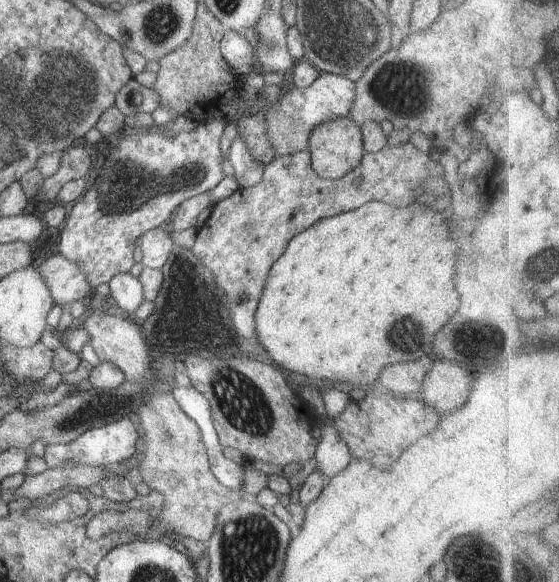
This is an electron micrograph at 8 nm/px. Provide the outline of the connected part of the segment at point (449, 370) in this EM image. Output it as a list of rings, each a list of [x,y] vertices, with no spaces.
[[[433,357],[433,363],[427,369],[419,394],[421,400],[435,411],[439,411],[439,414],[447,413],[461,407],[467,401],[467,393],[469,393],[469,377],[459,367],[459,363]]]

